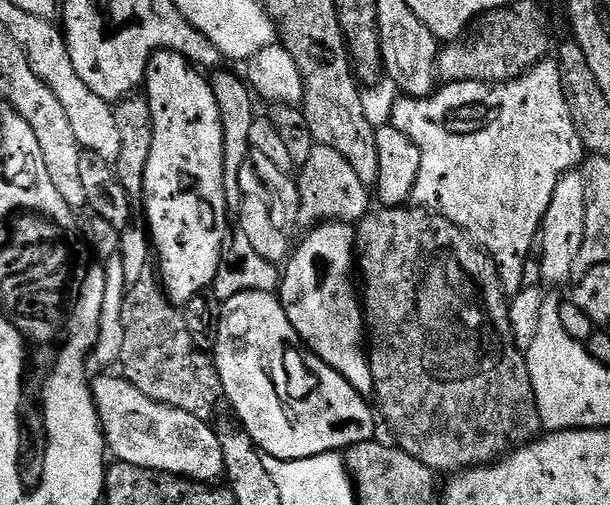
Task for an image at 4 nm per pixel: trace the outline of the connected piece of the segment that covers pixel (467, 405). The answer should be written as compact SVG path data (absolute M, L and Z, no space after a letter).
M408 205L384 207L379 210L373 210L359 220L354 231L356 237L354 251L358 256L358 279L359 282L360 279L364 282L362 310L366 320L366 350L372 374L372 390L374 399L380 402L379 414L382 419L384 414L389 429L396 434L395 446L410 453L410 457L429 467L433 473L469 471L472 467L483 467L494 463L516 452L520 447L525 447L541 434L540 414L528 374L528 360L525 352L516 345L508 312L510 299L504 294L496 264L459 227L440 215L423 209L413 209Z

